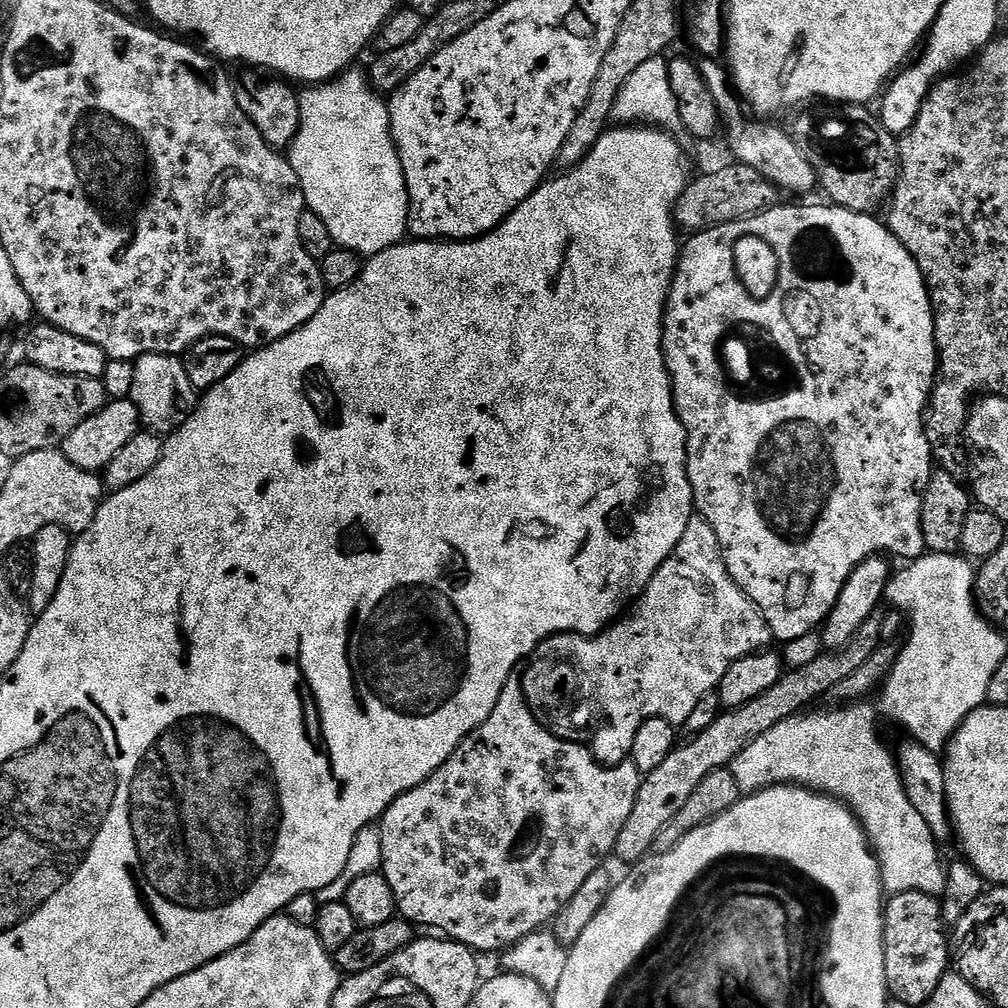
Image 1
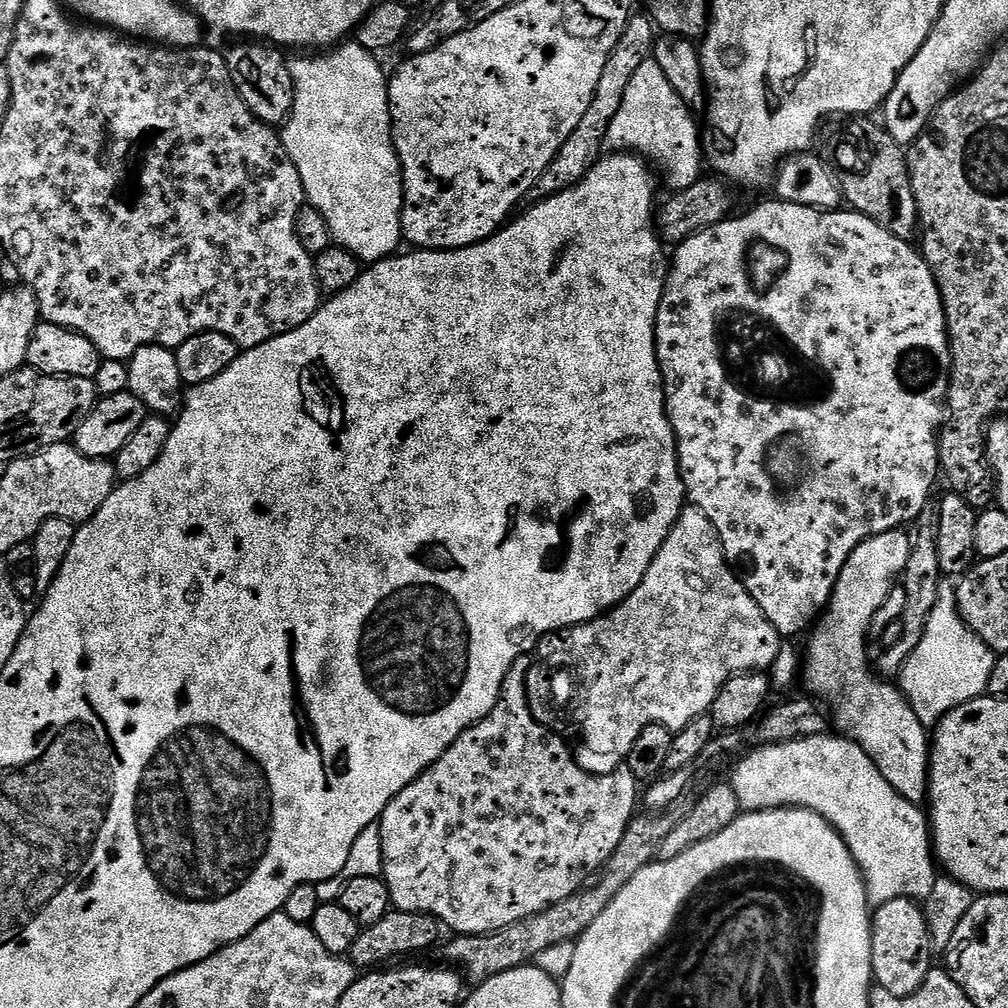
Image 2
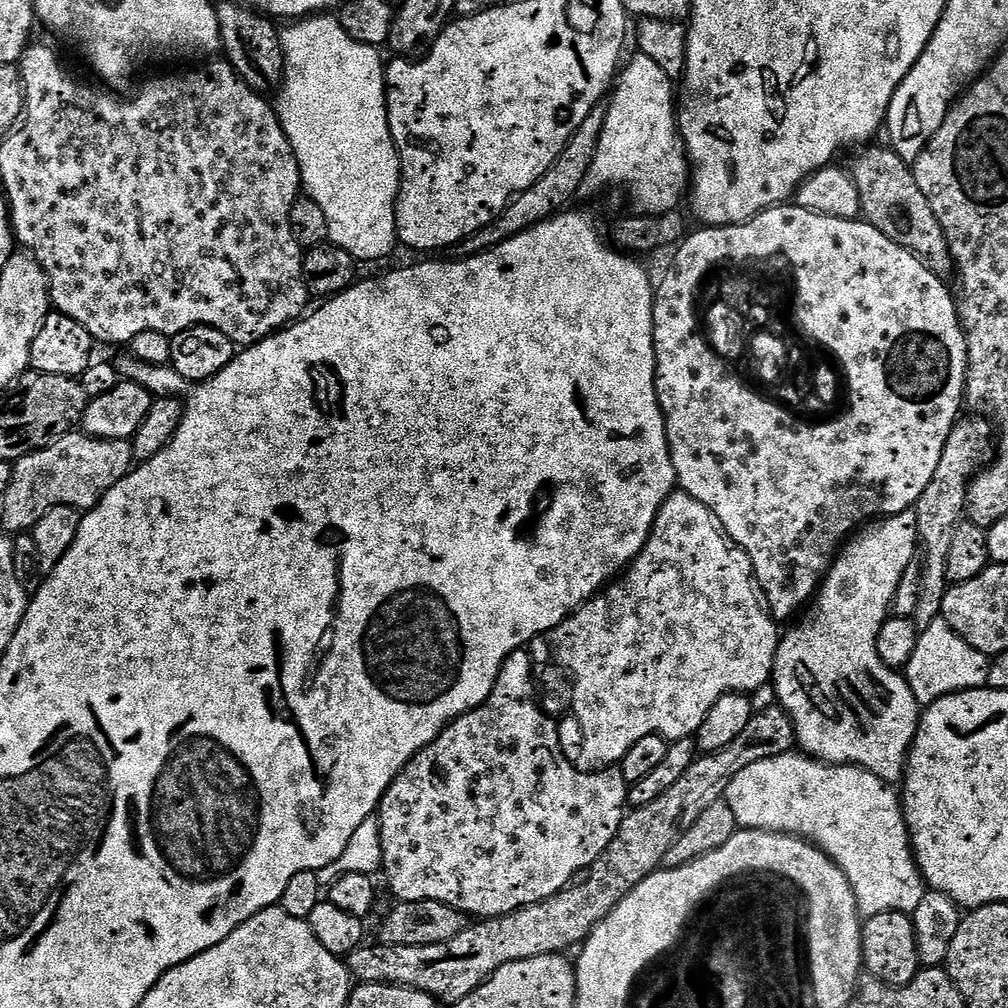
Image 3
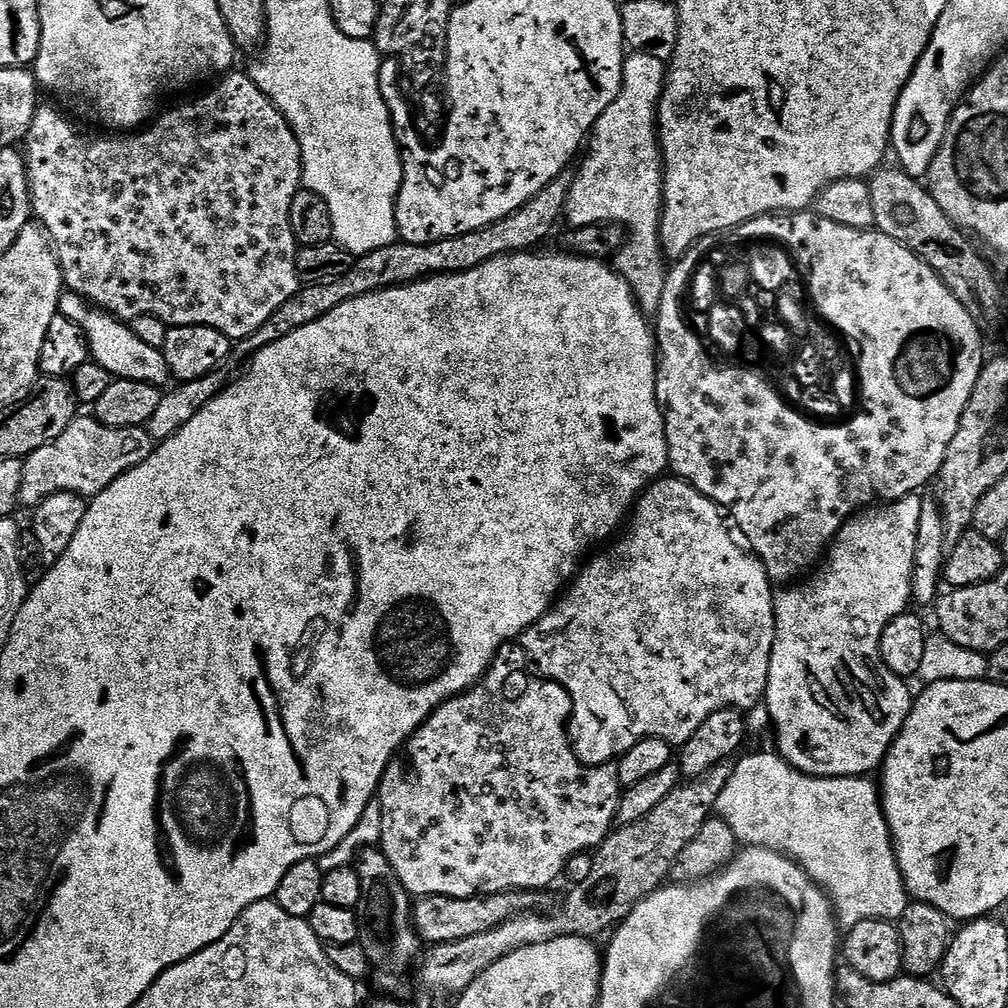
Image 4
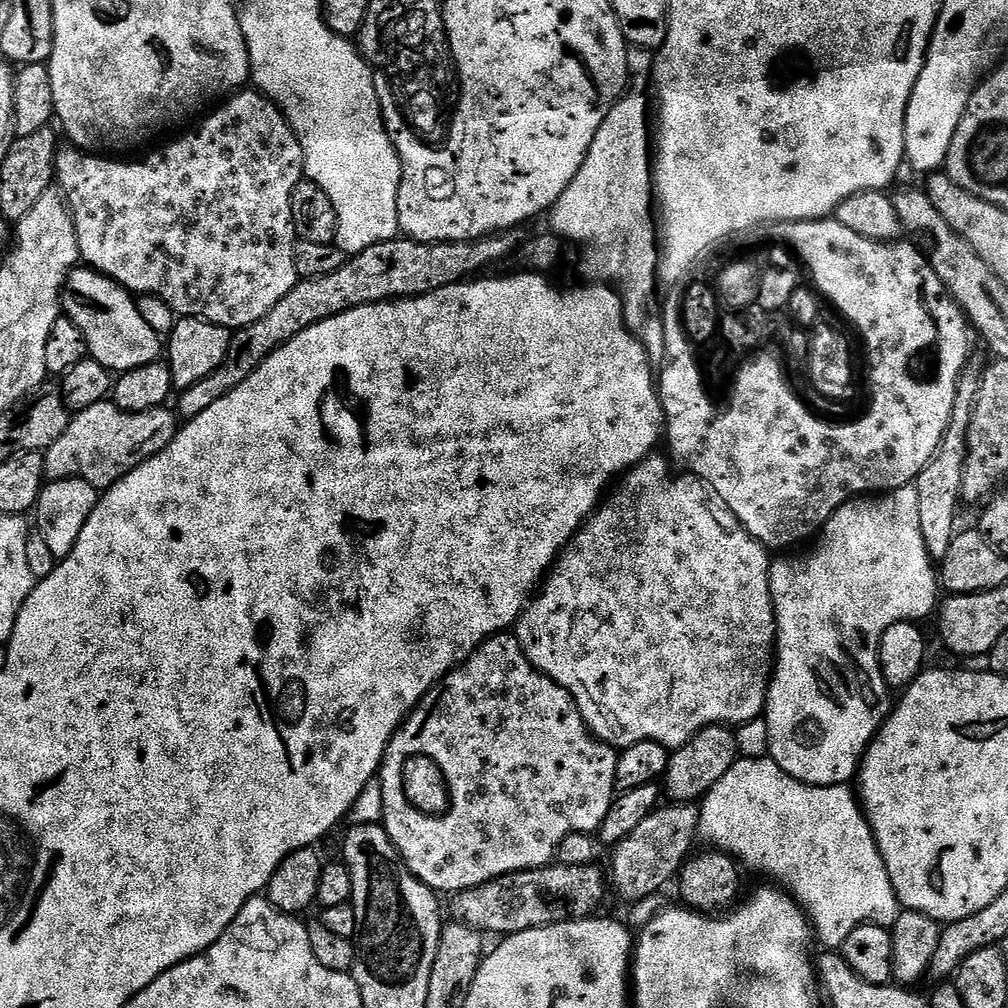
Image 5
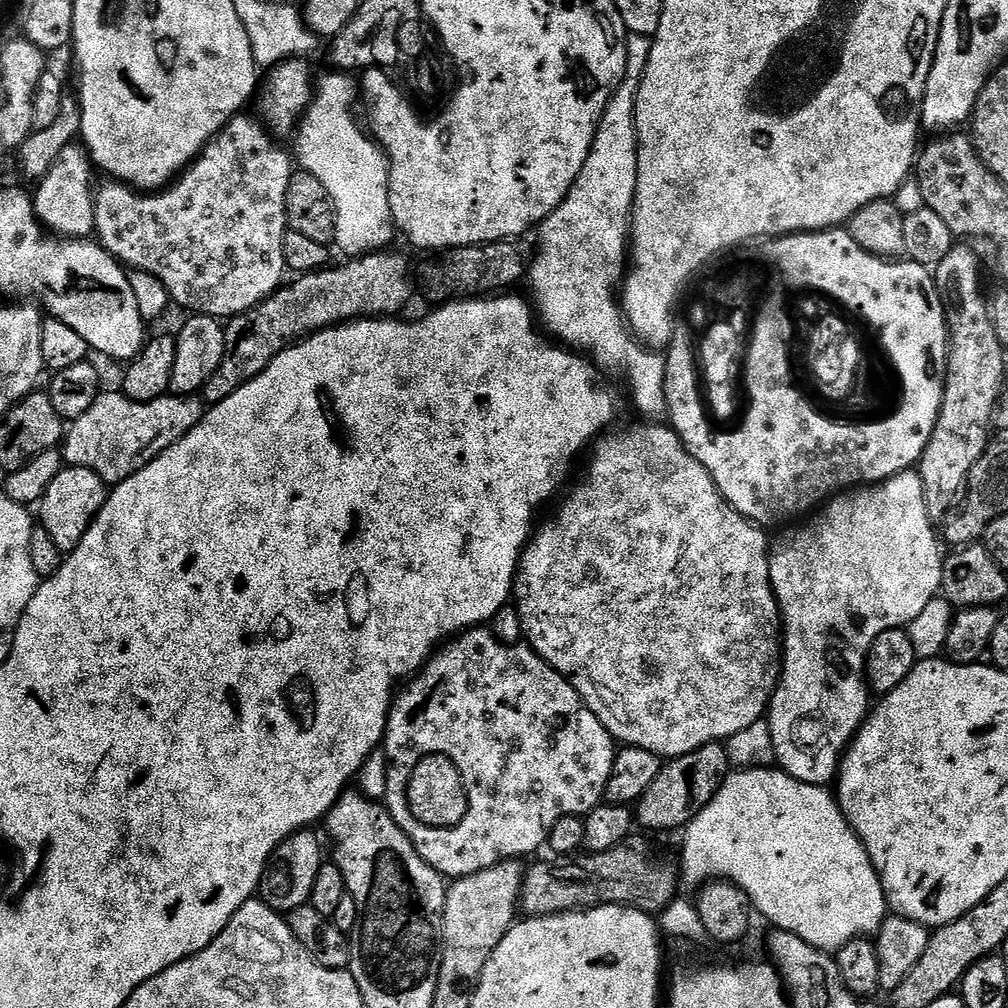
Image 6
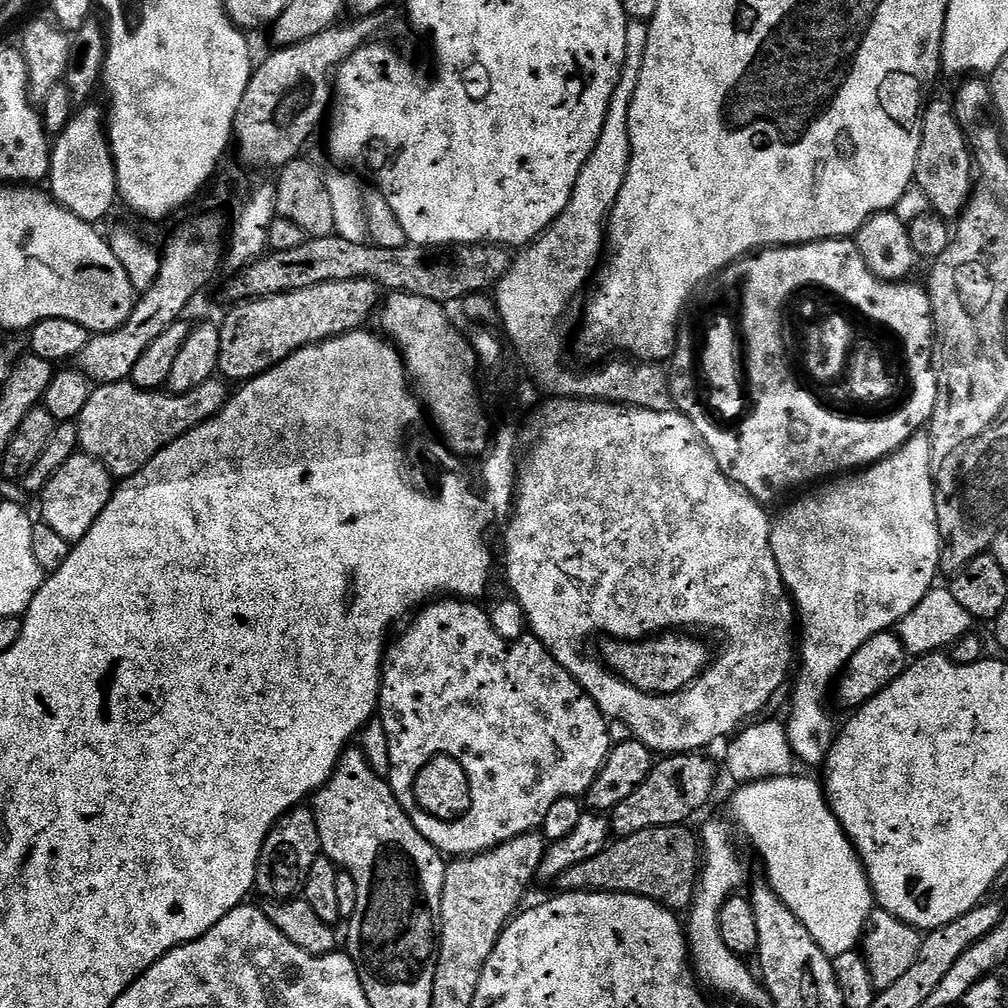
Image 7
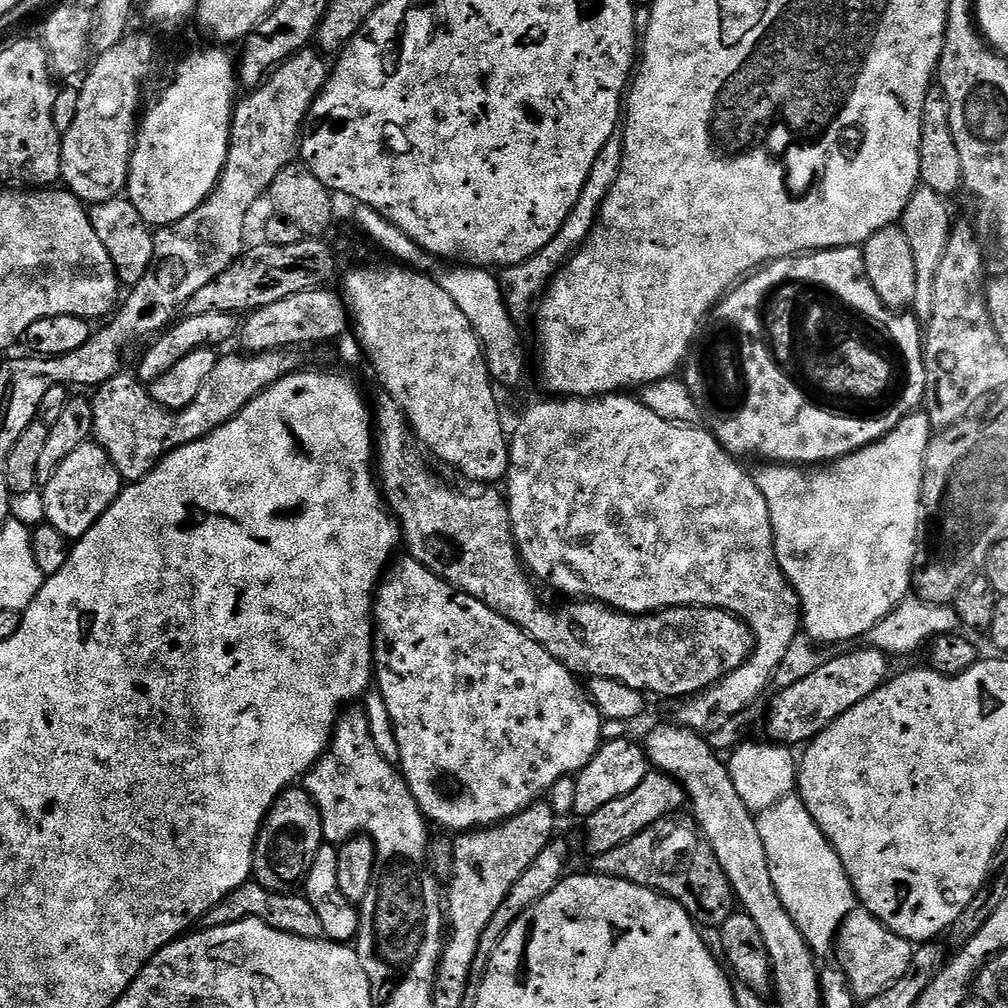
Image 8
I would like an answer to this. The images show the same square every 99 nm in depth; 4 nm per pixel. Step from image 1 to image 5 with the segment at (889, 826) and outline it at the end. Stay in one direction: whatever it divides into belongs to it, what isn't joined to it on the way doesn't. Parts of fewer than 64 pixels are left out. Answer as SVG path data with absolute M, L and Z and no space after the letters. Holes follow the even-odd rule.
M740 758L730 766L730 770L726 770L726 774L722 774L722 778L699 805L699 839L705 840L708 843L705 845L713 849L728 853L745 869L753 868L756 872L765 872L781 880L776 882L791 893L815 939L817 936L828 950L839 949L840 944L846 942L846 934L863 924L877 924L891 929L902 911L890 882L890 874L872 836L872 828L864 817L857 793L850 789L842 784L825 788L803 784L790 778L790 774L786 774L786 770L782 770L770 758Z

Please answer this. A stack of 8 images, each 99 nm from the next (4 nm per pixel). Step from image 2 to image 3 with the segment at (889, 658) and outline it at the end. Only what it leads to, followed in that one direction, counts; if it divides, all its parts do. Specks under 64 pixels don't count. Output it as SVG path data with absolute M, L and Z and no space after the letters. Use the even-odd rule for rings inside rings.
M972 414L969 420L967 418L957 420L942 450L942 462L938 462L938 470L934 470L934 478L930 478L930 486L922 490L922 498L918 498L914 511L916 513L916 534L922 545L922 567L920 569L922 594L918 594L918 610L914 619L917 628L921 630L930 626L930 622L941 619L942 602L950 587L946 574L946 558L950 555L950 545L954 543L956 527L966 516L964 507L968 501L968 487L971 486L972 479L993 463L993 460L993 425L980 414Z

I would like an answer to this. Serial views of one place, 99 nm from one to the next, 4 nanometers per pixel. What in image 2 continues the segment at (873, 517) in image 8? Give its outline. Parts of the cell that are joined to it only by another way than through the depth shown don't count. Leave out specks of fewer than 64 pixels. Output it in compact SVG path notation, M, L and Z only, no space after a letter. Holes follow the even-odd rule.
M897 530L895 532L887 532L886 534L878 534L877 536L871 536L866 542L862 542L862 546L858 546L858 550L854 550L854 554L850 554L850 558L846 562L846 566L842 566L842 574L838 574L838 582L834 586L834 590L832 591L832 597L828 600L828 607L824 609L822 615L815 621L814 627L811 629L810 635L807 637L808 640L808 656L806 652L806 659L803 661L802 664L802 684L805 684L806 687L809 688L811 695L816 698L821 698L820 696L829 696L827 707L830 709L832 707L831 715L834 717L834 728L837 733L843 734L848 737L848 739L853 740L858 746L862 746L862 750L866 750L866 754L870 754L870 758L875 762L876 769L882 774L882 778L886 778L886 782L890 782L890 786L894 786L896 790L898 790L898 794L902 794L902 798L906 798L908 801L911 802L911 804L915 804L917 806L923 805L925 801L928 799L928 758L930 755L930 732L929 729L924 725L923 722L918 718L918 714L914 714L914 710L912 709L912 704L910 701L908 701L908 697L904 695L903 691L899 687L896 688L894 685L895 683L889 682L887 679L881 678L877 673L874 671L873 665L870 663L868 664L868 644L869 643L869 635L868 631L870 630L870 622L874 618L874 614L878 614L878 606L882 606L882 602L886 602L886 598L890 594L890 590L894 587L897 587L898 581L903 577L904 575L904 567L906 566L906 562L910 558L910 550L912 549L912 542L913 537L911 535L907 536L907 531L904 530Z

